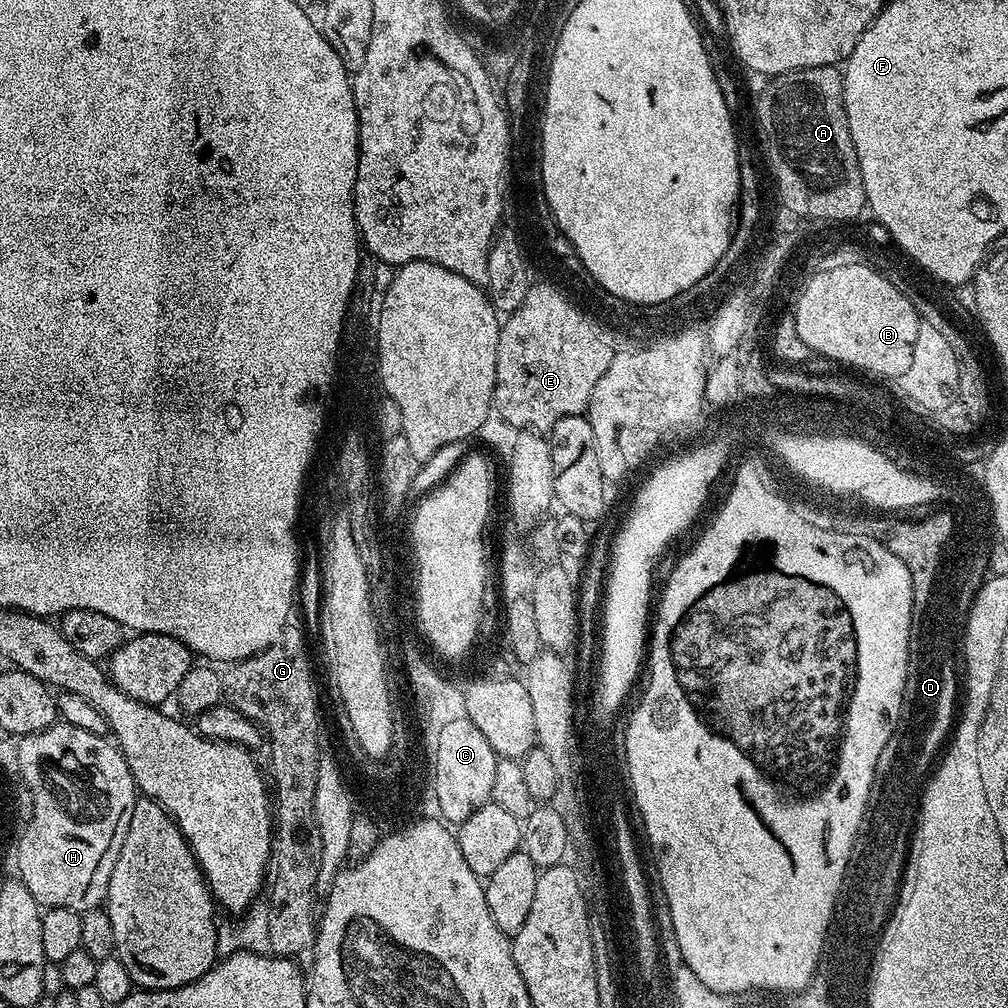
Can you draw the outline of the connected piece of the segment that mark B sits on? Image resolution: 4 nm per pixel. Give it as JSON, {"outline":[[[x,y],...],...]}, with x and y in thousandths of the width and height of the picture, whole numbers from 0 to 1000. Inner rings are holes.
{"outline":[[[861,260],[854,262],[847,262],[841,264],[832,264],[823,268],[817,268],[815,271],[808,271],[805,276],[800,280],[797,287],[791,296],[790,302],[790,321],[792,333],[796,335],[800,343],[806,345],[811,353],[820,353],[822,358],[830,356],[832,358],[844,358],[847,361],[854,361],[858,365],[863,365],[867,371],[876,369],[878,371],[897,369],[901,365],[902,353],[904,353],[905,336],[909,330],[909,316],[906,309],[909,304],[901,299],[901,295],[892,290],[887,283],[884,282],[882,275],[876,270],[868,270],[867,267],[861,263]]]}

